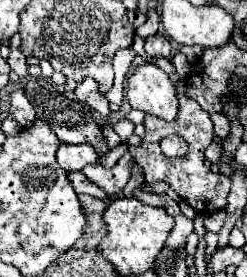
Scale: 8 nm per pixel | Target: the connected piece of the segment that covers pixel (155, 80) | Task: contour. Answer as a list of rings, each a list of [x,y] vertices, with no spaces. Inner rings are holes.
[[[155,63],[137,65],[127,79],[127,99],[133,109],[157,115],[165,121],[177,117],[175,85]]]

